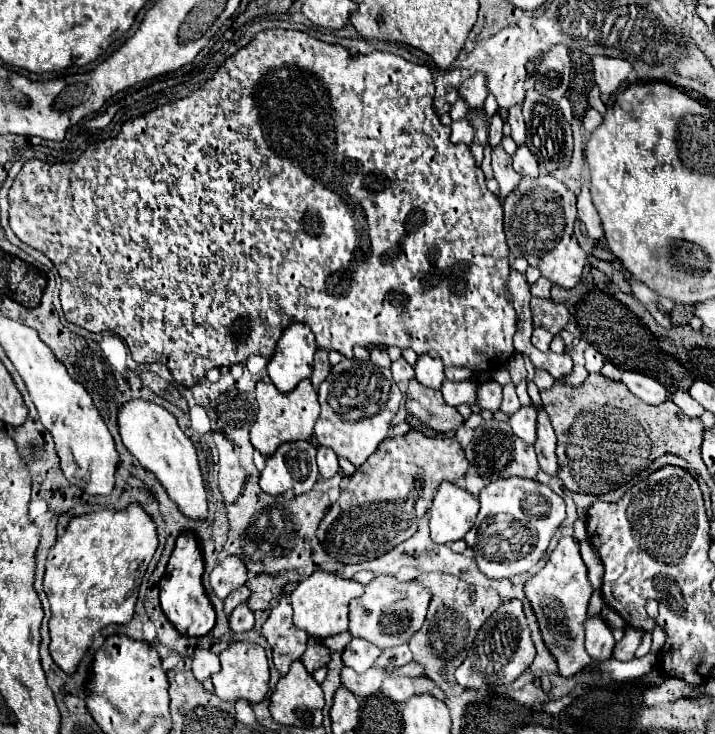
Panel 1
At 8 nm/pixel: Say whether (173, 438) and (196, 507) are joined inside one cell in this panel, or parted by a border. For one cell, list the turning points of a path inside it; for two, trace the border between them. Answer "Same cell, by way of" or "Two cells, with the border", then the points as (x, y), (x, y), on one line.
Same cell, by way of (175, 474)

